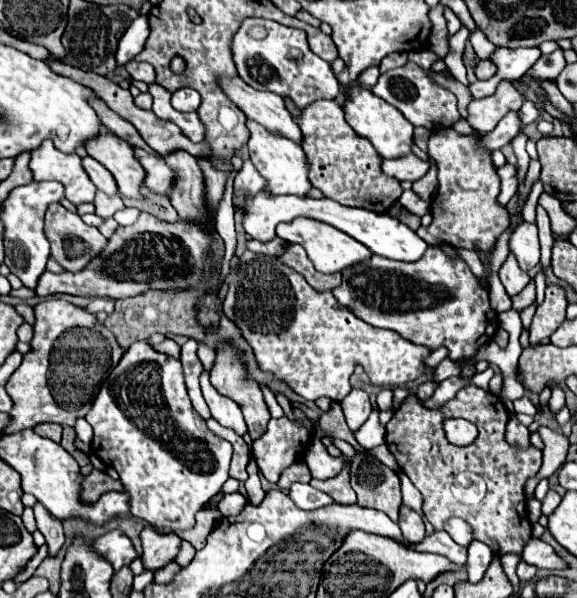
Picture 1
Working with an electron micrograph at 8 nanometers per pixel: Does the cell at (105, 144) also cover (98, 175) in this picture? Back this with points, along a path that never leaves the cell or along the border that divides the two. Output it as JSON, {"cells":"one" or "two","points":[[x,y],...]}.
{"cells":"two","points":[[87,154],[111,172],[117,183],[118,195]]}

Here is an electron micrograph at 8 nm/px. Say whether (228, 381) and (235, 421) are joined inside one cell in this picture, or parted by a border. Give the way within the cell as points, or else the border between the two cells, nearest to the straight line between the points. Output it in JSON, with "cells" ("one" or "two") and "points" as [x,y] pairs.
{"cells":"two","points":[[210,373],[211,384],[217,389],[217,392],[229,397],[239,405],[248,432]]}

